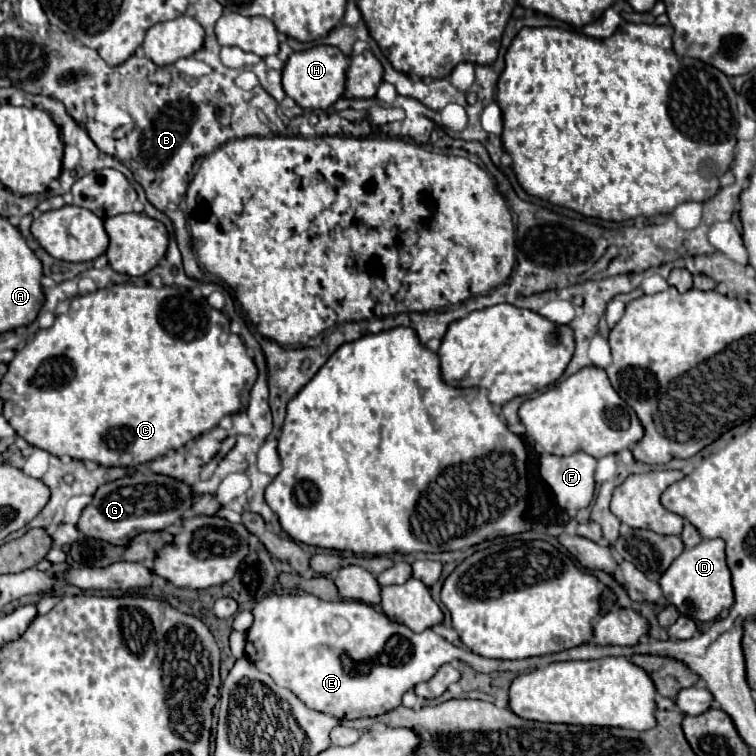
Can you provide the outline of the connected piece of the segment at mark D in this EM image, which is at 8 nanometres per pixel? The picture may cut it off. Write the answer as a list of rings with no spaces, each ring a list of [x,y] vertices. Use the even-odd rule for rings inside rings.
[[[702,539],[696,547],[684,549],[660,577],[660,589],[668,603],[672,603],[682,615],[698,621],[714,621],[724,609],[730,609],[734,603],[730,571],[724,557],[724,541]]]

